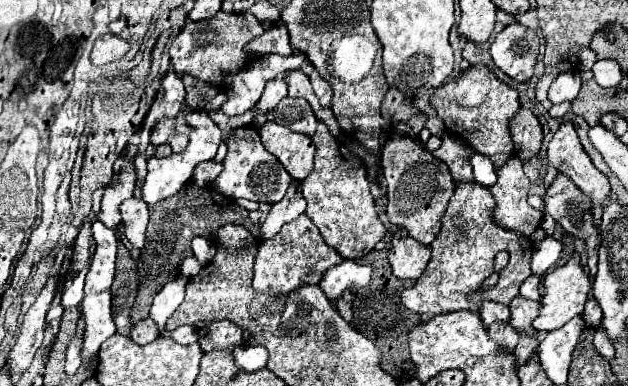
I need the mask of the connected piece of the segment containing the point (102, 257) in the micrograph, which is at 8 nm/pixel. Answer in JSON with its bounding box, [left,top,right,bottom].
[79,222,117,364]

